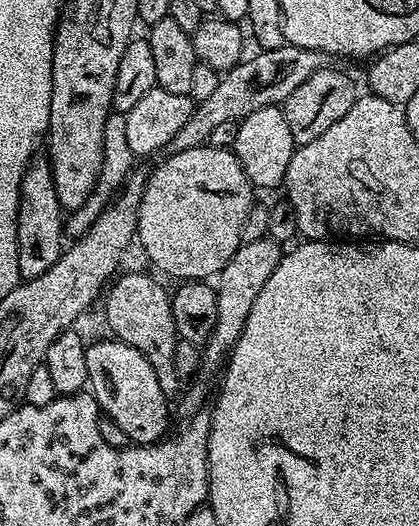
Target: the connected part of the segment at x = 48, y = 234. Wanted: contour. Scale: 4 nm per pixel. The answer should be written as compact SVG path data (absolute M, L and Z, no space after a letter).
M45 156L34 157L25 167L25 175L21 177L21 199L17 209L17 259L22 279L43 276L51 264L61 259L66 245L65 234L67 235L67 222L64 217L61 219L61 214L63 215L63 208L55 192L49 159Z

